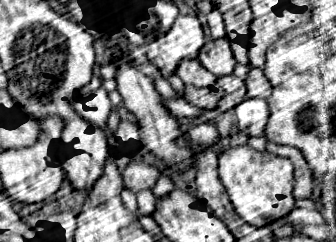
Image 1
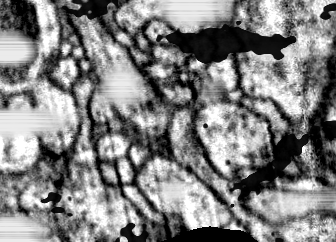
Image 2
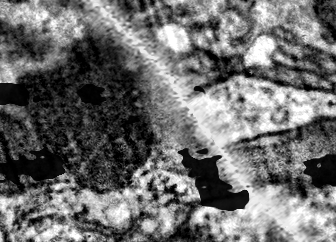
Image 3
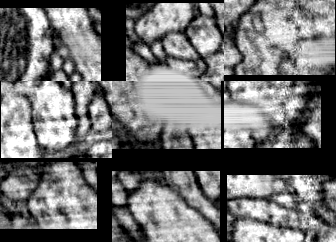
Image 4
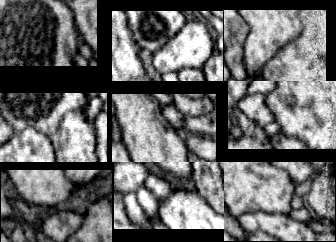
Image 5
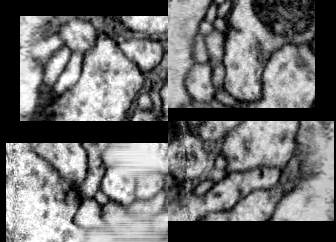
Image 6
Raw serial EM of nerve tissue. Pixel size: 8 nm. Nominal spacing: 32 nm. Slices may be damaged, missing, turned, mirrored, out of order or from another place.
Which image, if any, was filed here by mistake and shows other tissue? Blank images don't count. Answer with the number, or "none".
3

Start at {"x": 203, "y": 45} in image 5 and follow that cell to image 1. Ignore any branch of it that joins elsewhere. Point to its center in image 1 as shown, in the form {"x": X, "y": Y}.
{"x": 183, "y": 41}

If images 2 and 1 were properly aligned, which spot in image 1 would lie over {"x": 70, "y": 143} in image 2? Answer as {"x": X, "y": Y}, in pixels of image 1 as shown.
{"x": 94, "y": 174}

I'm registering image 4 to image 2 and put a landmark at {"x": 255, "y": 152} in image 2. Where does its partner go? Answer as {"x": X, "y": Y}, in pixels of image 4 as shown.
{"x": 254, "y": 184}

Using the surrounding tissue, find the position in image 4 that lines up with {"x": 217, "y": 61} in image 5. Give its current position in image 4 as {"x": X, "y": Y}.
{"x": 200, "y": 23}

